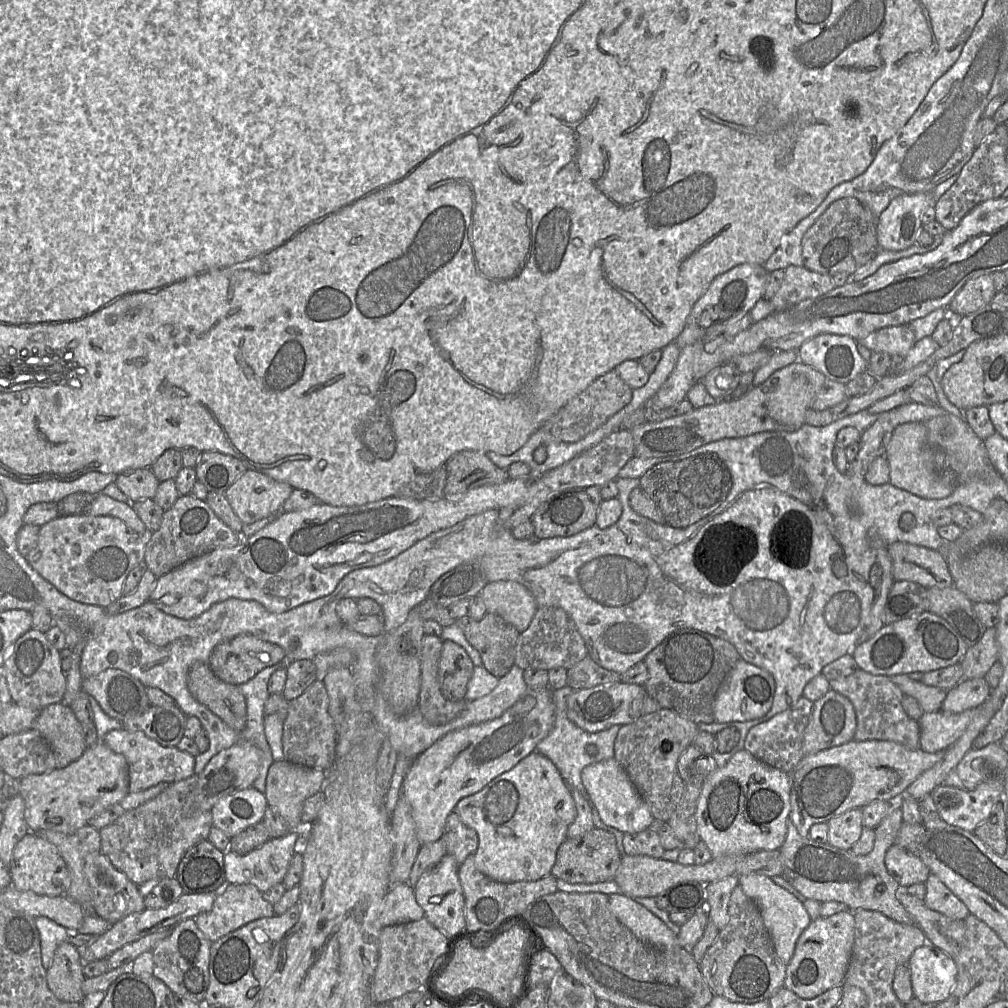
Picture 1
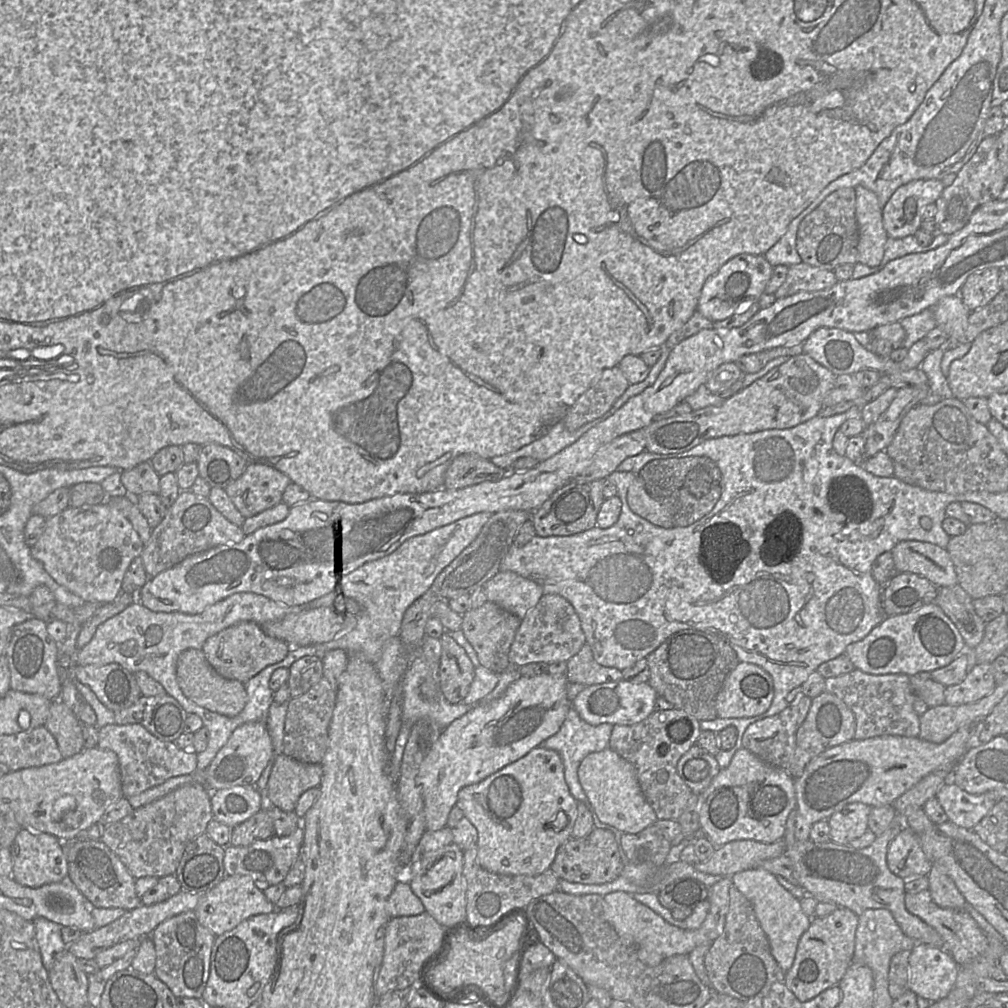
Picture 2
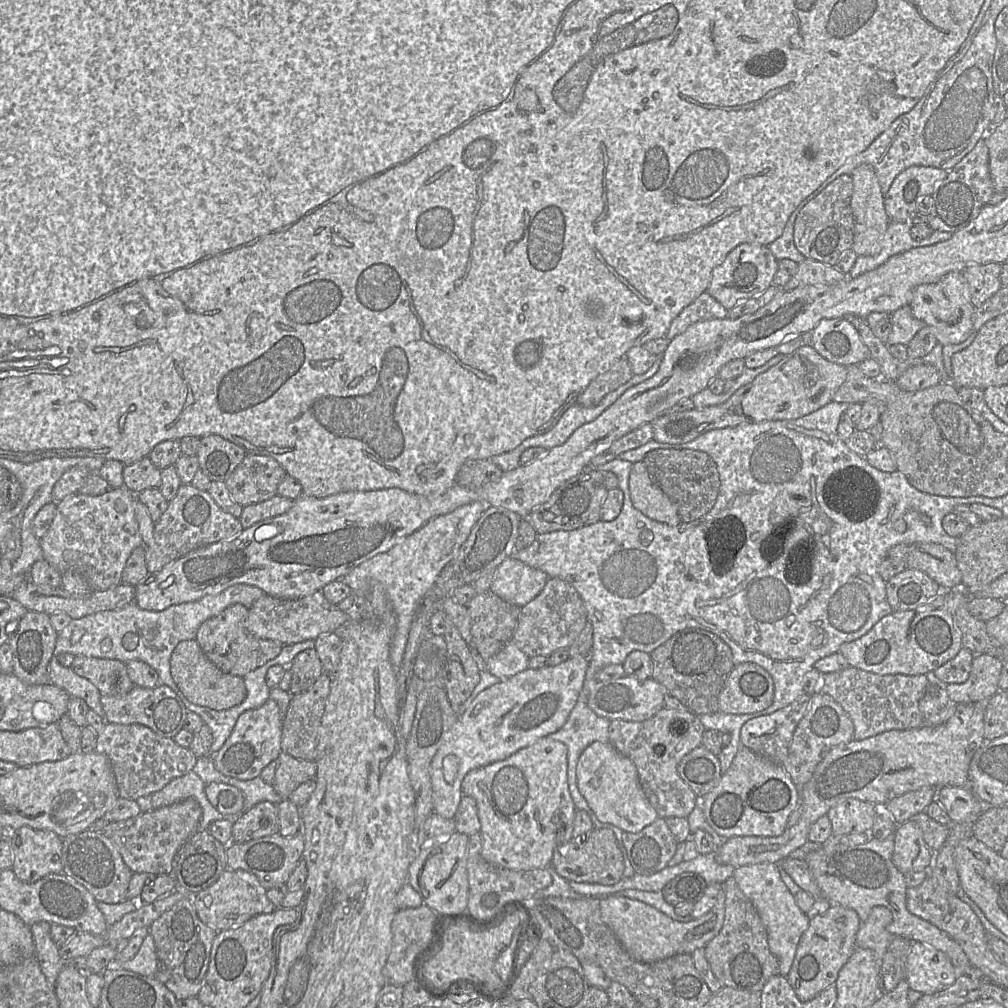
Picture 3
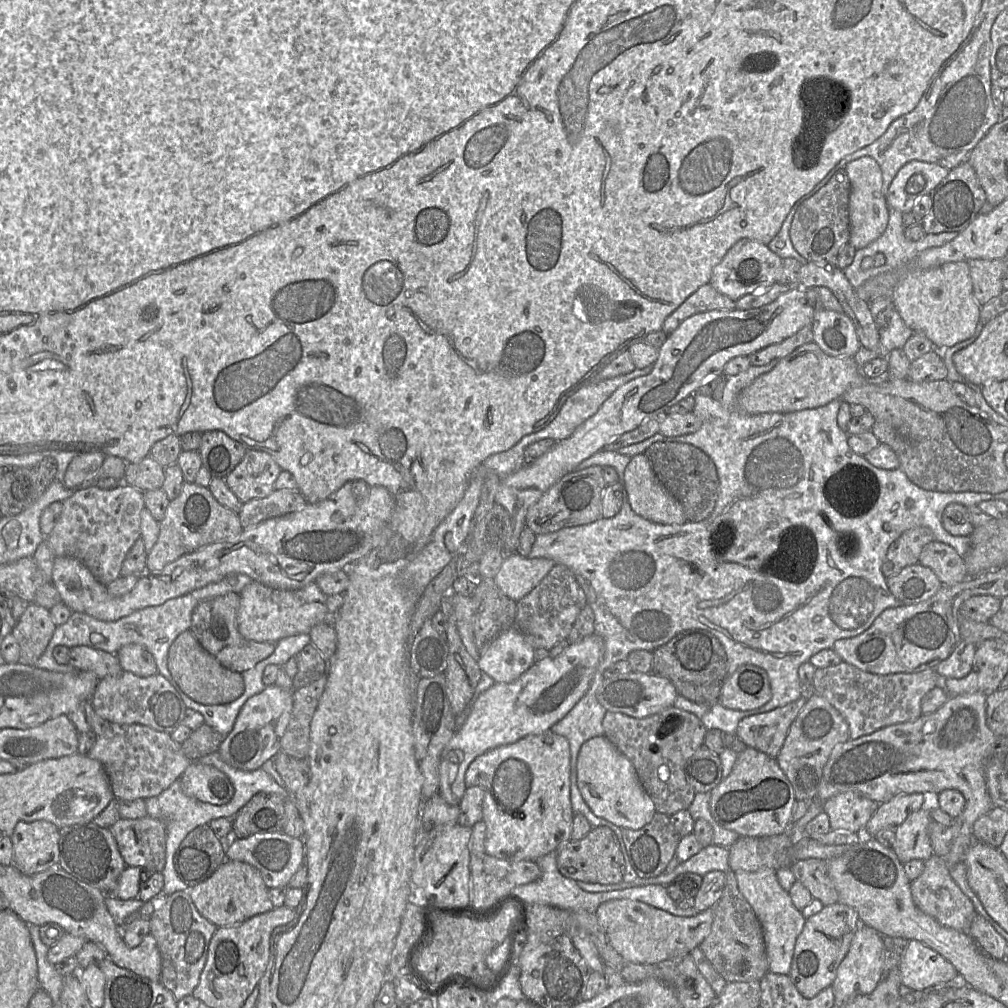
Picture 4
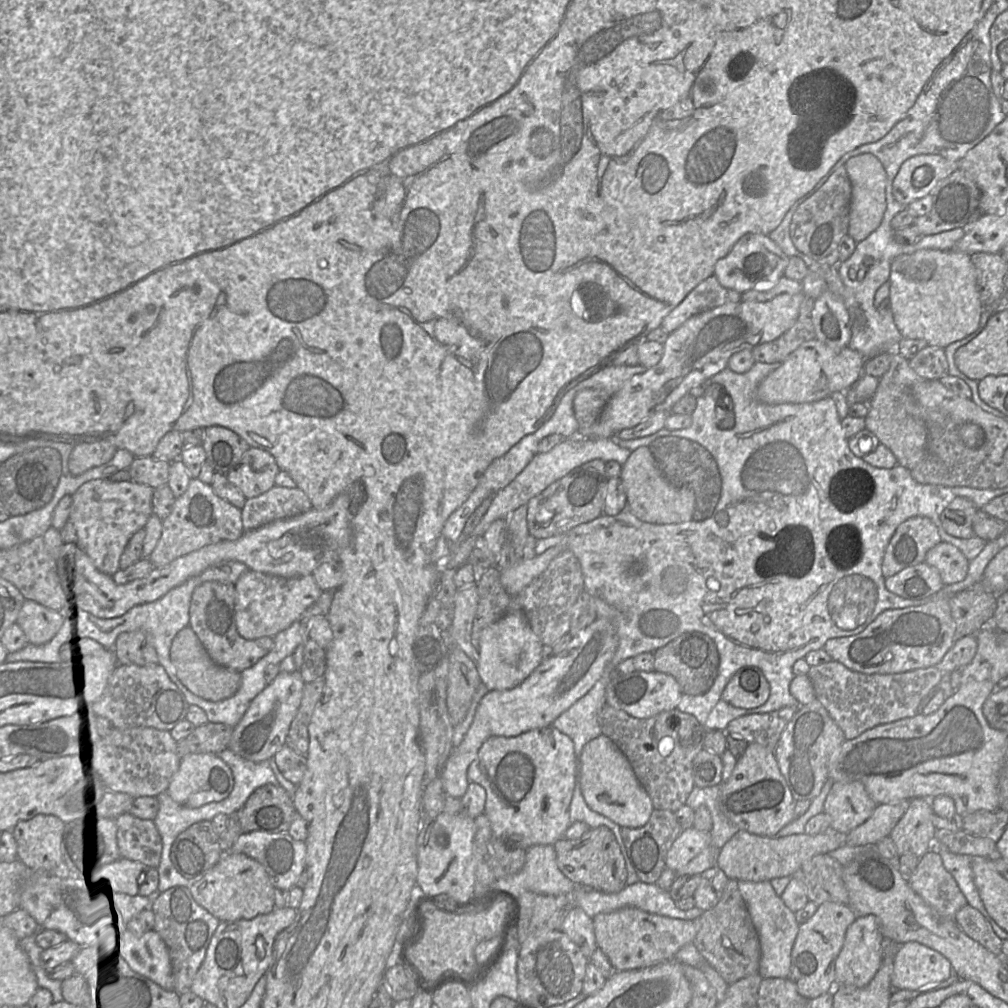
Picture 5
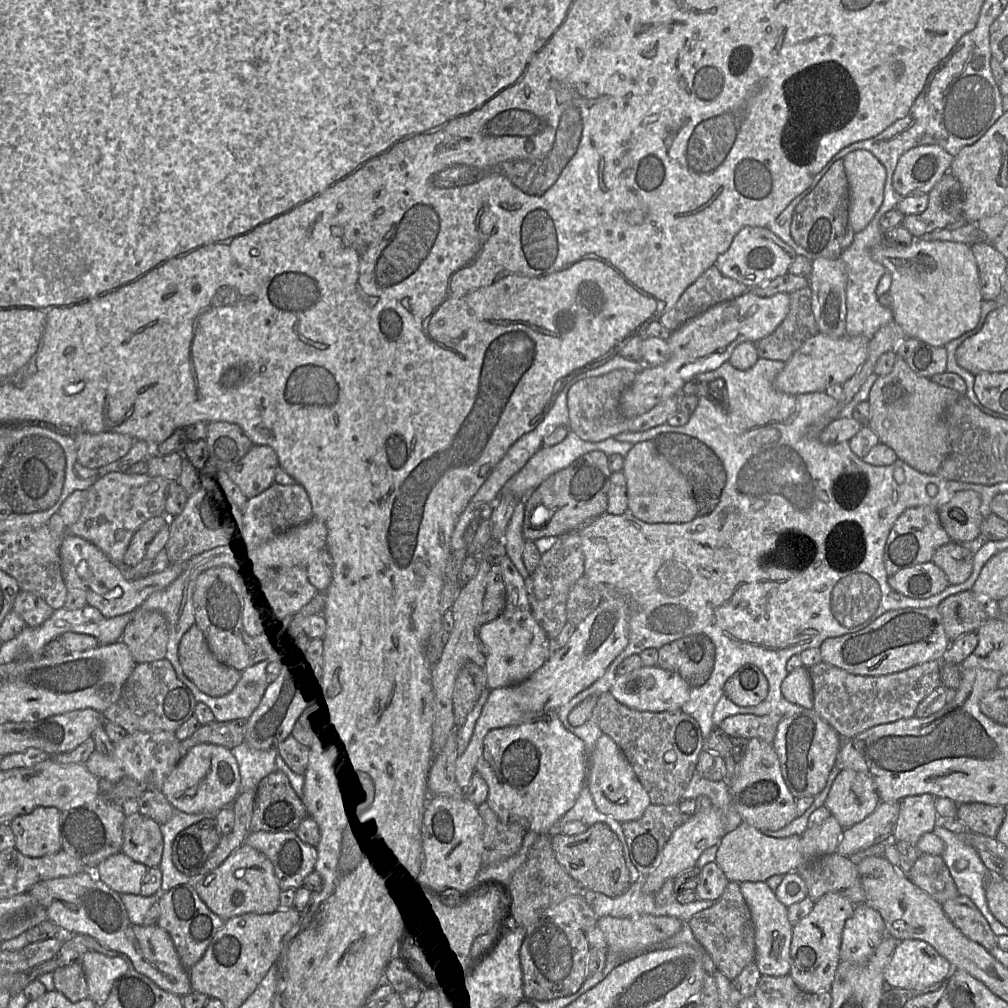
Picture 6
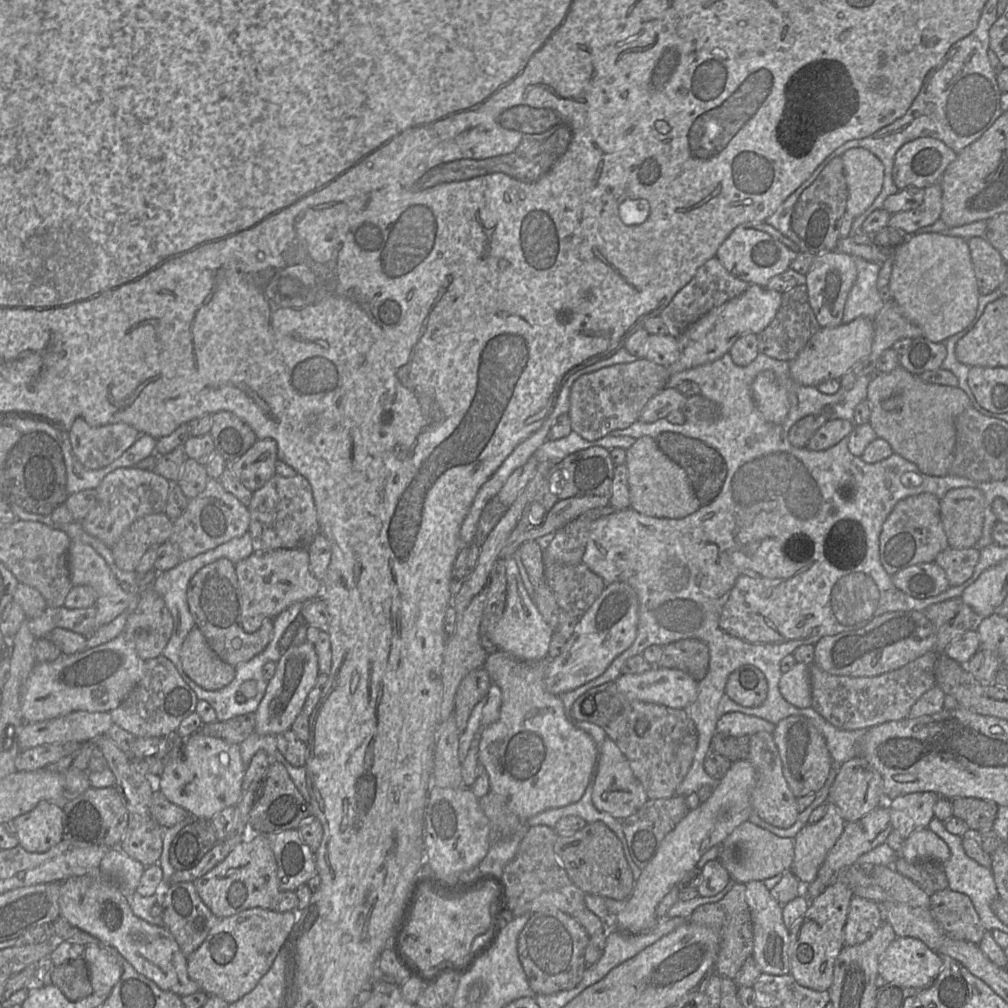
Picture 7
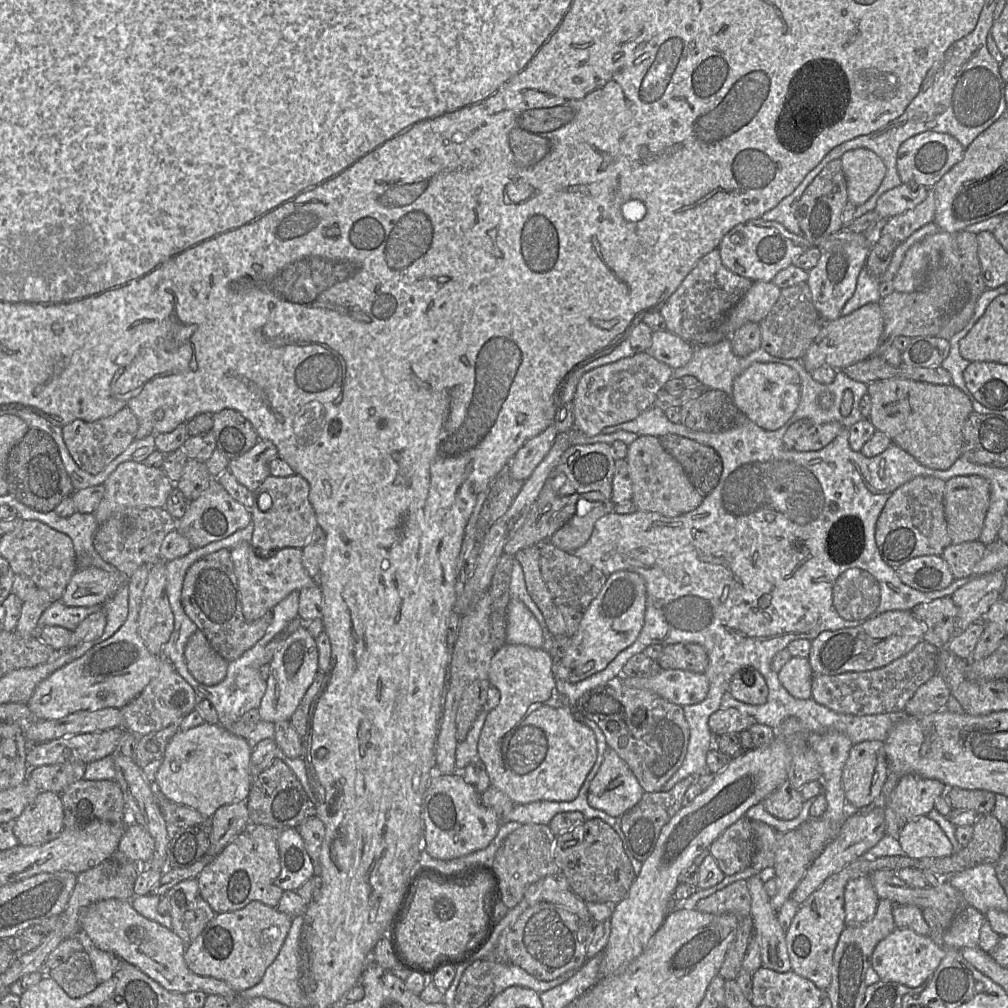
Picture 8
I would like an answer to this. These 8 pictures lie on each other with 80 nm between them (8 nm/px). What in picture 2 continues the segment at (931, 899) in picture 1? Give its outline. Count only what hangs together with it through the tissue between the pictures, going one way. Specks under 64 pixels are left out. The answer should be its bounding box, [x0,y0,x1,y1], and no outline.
[927,864,965,909]

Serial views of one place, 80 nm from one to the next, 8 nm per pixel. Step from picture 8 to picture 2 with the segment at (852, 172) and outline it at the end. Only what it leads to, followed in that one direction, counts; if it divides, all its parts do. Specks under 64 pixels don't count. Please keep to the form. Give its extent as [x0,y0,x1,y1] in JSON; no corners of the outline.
[854,186,888,266]

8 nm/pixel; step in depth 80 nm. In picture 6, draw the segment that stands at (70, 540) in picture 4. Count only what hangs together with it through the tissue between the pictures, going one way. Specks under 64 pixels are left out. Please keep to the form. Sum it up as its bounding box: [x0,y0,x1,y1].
[67,472,169,565]

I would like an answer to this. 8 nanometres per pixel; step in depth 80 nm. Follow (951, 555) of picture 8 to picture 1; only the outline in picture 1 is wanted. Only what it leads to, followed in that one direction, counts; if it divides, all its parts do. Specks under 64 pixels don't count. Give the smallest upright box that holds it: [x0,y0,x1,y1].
[888,541,953,588]

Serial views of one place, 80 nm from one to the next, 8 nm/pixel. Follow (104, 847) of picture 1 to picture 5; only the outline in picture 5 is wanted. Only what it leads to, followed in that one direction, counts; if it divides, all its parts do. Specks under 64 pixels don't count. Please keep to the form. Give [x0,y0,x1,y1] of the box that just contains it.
[116,812,163,868]

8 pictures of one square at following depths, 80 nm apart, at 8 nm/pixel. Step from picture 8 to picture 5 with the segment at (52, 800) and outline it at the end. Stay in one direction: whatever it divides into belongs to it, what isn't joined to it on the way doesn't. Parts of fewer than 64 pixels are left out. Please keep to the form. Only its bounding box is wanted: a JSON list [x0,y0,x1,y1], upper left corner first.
[12,814,64,870]

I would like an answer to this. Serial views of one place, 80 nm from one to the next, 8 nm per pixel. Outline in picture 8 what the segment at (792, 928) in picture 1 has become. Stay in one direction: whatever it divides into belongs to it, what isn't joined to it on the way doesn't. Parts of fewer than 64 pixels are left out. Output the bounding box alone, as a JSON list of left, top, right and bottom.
[747,875,792,972]

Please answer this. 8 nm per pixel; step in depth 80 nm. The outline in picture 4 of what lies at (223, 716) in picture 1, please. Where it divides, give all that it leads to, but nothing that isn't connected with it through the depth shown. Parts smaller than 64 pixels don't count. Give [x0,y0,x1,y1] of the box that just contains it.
[168,630,245,705]

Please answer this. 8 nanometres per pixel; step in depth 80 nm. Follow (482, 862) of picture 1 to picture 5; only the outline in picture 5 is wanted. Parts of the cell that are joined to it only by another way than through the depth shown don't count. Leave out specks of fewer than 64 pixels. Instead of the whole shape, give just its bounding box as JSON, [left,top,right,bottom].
[467,725,576,850]

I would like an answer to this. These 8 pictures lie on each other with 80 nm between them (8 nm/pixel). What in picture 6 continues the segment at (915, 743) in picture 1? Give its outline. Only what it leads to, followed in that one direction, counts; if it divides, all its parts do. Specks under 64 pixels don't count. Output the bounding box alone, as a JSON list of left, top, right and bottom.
[808,660,941,740]

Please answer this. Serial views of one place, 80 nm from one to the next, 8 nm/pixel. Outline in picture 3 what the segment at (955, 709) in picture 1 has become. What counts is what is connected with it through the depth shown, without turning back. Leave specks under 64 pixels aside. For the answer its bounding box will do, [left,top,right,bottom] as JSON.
[946,654,1002,703]

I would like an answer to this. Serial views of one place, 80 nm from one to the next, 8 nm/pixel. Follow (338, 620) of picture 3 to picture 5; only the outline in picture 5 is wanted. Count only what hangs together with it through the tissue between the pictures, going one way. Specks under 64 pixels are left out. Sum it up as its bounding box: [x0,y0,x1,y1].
[235,571,322,640]

